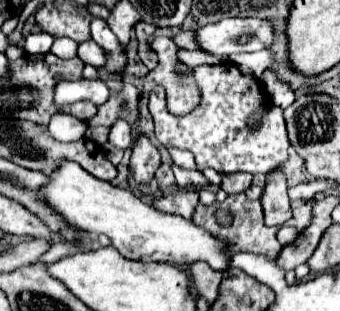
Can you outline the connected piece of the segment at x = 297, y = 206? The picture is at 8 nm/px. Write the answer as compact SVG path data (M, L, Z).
M291 201L293 217L289 219L289 225L297 231L305 231L307 223L311 221L311 203L313 201Z

